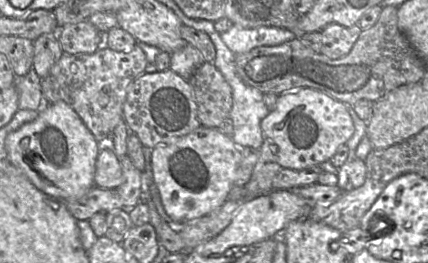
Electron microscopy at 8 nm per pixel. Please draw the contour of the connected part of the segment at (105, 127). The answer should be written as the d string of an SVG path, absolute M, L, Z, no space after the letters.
M139 43L130 52L114 51L108 47L100 47L90 54L69 54L63 52L60 60L51 68L49 74L42 78L42 96L53 103L64 101L71 106L92 132L102 148L114 150L112 134L118 123L123 119L123 108L127 92L131 84L143 73L148 65L146 54Z

